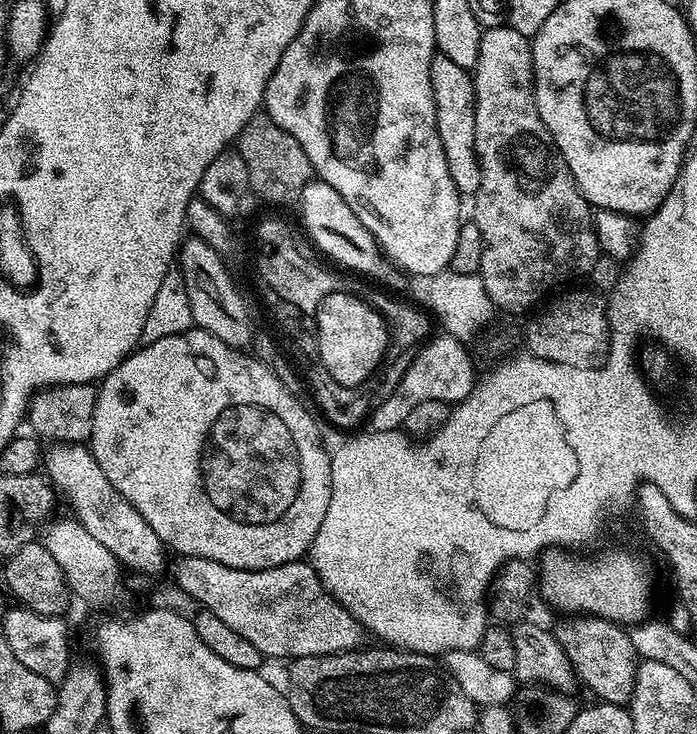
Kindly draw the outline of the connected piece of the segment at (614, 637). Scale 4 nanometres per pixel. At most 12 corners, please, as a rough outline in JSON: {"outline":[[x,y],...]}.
{"outline":[[613,620],[554,628],[577,681],[597,701],[627,705],[638,657]]}

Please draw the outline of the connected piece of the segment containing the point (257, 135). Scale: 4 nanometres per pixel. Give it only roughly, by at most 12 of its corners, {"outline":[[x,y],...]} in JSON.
{"outline":[[257,114],[235,151],[248,187],[272,204],[299,201],[314,178],[306,150]]}

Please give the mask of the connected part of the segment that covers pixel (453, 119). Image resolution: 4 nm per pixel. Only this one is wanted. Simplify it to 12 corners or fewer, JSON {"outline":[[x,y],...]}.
{"outline":[[430,66],[438,138],[462,194],[480,185],[472,72]]}

